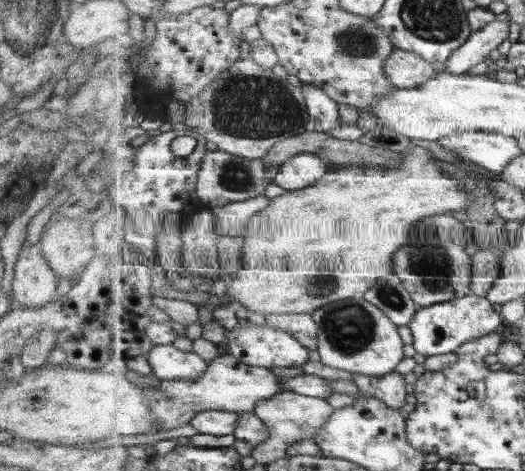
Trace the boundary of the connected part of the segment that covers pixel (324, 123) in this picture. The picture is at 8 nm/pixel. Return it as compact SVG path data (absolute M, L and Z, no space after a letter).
M303 84L304 97L306 98L311 121L308 130L311 132L327 132L340 126L340 111L338 103L322 89L310 84Z

